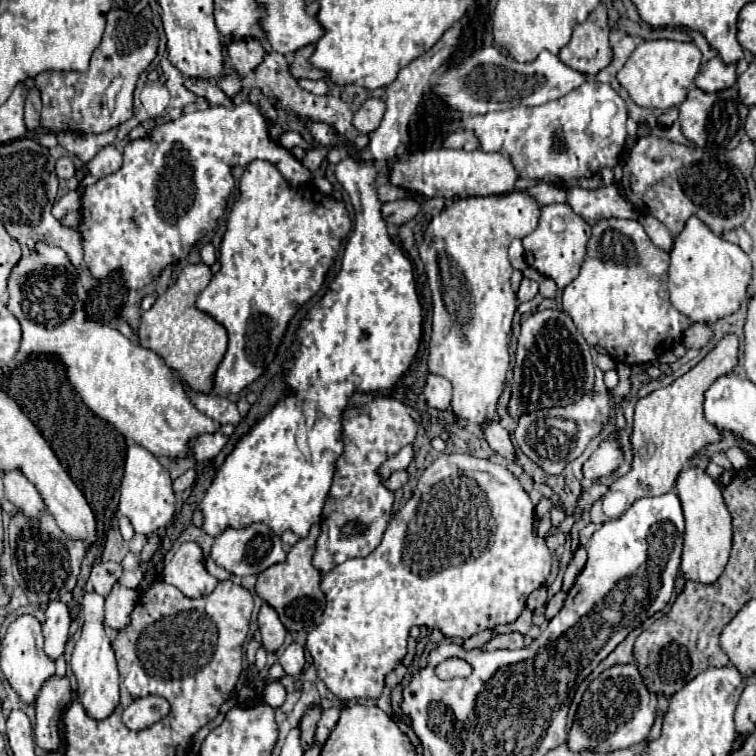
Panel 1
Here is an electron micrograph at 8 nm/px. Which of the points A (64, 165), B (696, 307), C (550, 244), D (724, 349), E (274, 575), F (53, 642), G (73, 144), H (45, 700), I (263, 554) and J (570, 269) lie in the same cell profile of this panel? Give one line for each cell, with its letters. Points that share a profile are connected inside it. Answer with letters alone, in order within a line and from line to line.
A
B
C J
D
E
F
G
H
I

